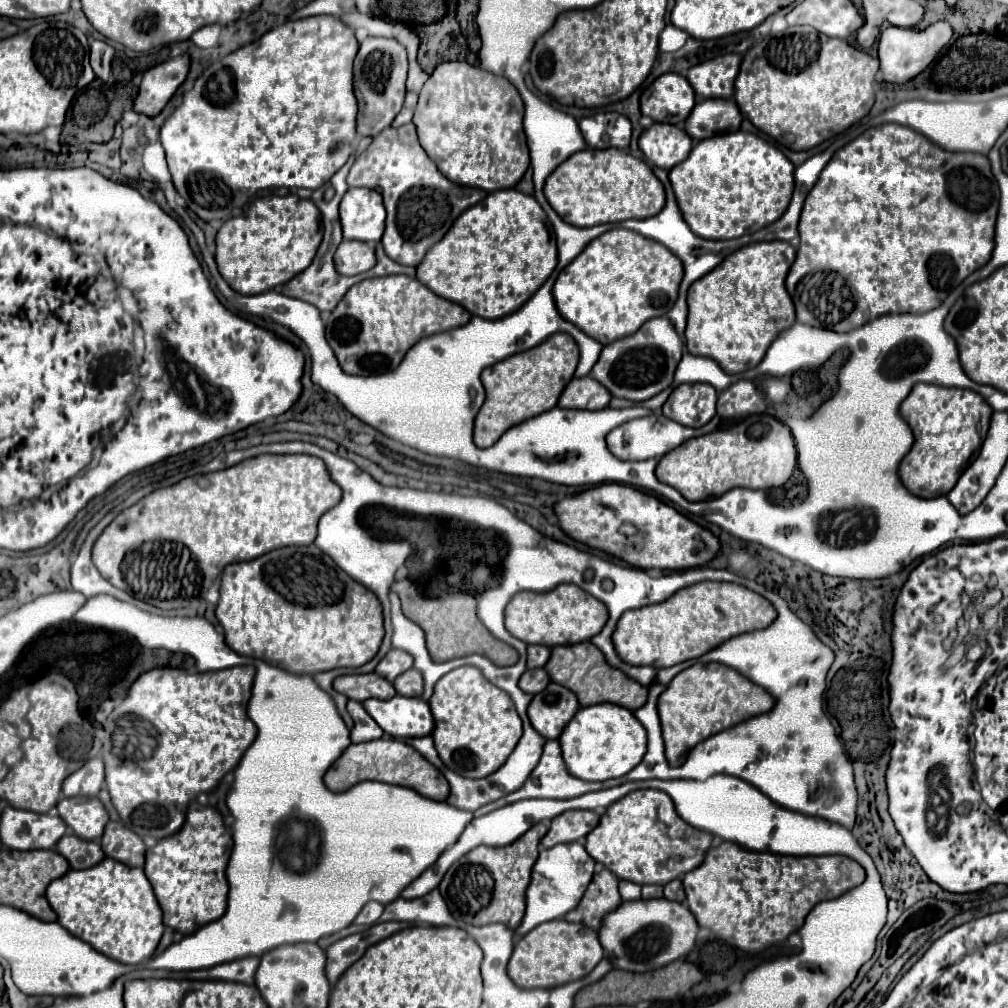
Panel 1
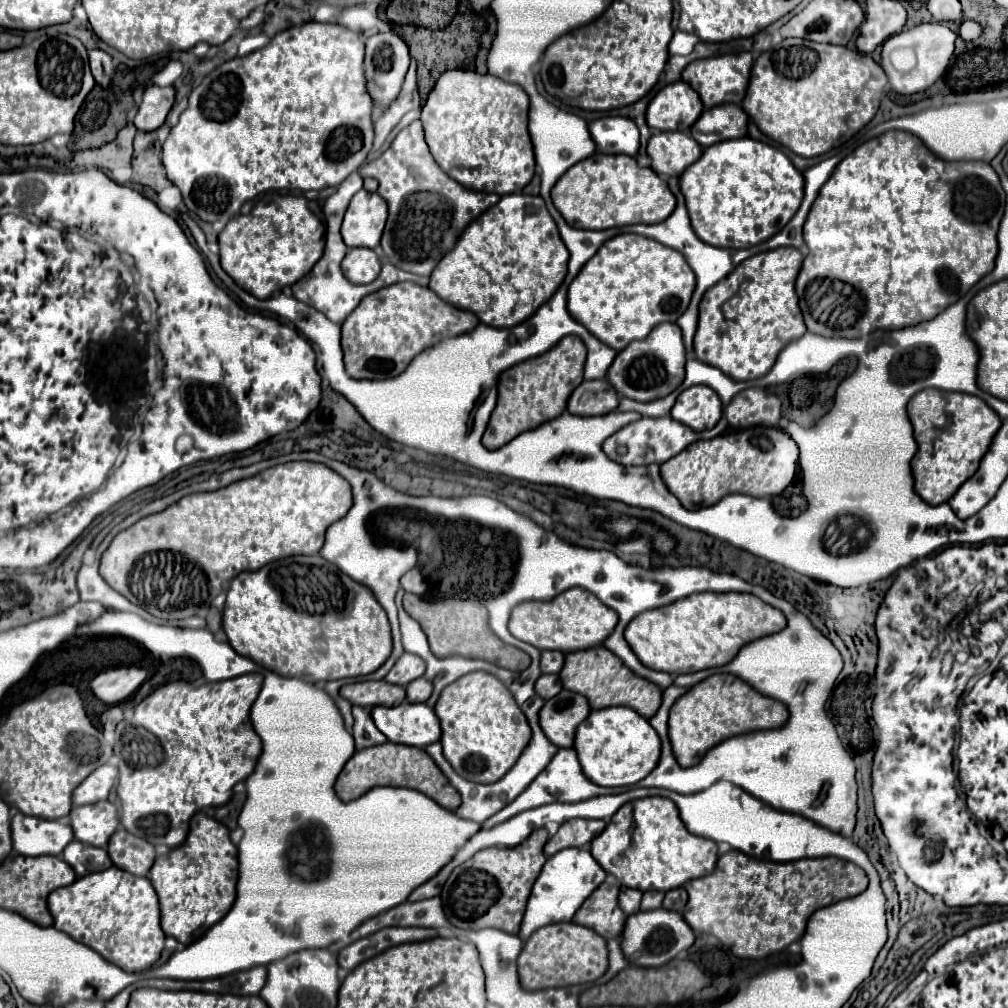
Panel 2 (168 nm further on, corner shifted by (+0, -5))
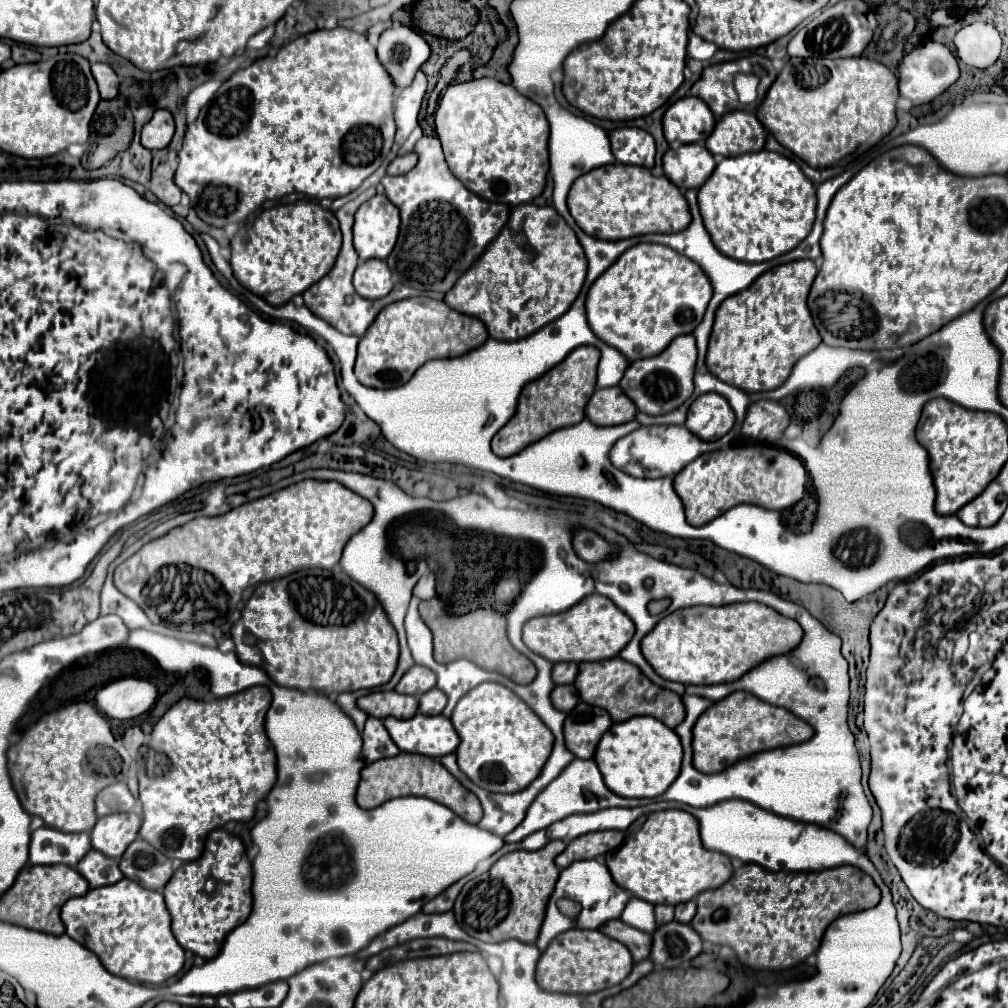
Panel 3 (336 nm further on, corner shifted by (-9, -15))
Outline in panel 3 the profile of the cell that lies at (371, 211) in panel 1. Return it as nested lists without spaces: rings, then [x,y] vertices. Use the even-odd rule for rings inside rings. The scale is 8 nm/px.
[[[373,196],[355,214],[353,242],[359,260],[387,258],[399,234],[399,210],[385,196]]]

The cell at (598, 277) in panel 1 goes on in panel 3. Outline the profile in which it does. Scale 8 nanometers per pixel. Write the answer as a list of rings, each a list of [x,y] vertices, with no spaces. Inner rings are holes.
[[[635,244],[623,252],[589,288],[585,310],[589,328],[605,342],[617,348],[629,362],[657,356],[667,344],[681,334],[691,334],[701,322],[707,302],[711,300],[711,284],[705,272],[689,258],[669,250],[663,244]]]

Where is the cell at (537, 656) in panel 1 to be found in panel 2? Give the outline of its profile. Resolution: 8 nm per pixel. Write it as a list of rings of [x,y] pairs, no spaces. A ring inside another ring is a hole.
[[[544,650],[540,666],[542,666],[544,674],[558,674],[562,670],[562,666],[564,666],[564,654],[562,652]]]

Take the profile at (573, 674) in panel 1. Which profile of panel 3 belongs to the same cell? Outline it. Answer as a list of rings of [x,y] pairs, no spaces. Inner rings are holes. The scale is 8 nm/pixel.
[[[609,658],[603,662],[581,662],[579,676],[575,680],[575,688],[579,690],[579,696],[583,702],[601,706],[603,710],[609,712],[613,722],[649,714],[649,716],[661,720],[663,724],[667,724],[669,728],[675,728],[685,718],[685,708],[683,708],[681,696],[677,696],[671,690],[651,684],[637,666],[633,666],[621,658]],[[619,698],[625,702],[625,706],[619,706],[621,704]]]

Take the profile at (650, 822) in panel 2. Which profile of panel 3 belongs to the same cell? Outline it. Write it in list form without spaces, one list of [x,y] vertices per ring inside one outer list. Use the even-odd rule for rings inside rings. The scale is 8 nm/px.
[[[683,810],[651,812],[635,820],[625,830],[623,844],[615,852],[605,854],[605,864],[621,888],[651,904],[667,902],[671,906],[725,884],[733,874],[729,856],[703,848],[697,820]]]

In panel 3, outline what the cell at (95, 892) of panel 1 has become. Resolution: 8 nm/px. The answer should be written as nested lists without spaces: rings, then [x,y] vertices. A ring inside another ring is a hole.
[[[123,878],[117,884],[93,888],[81,898],[67,900],[61,908],[61,920],[65,924],[65,934],[69,934],[69,938],[95,952],[111,974],[121,976],[125,980],[137,980],[141,984],[161,984],[183,968],[185,954],[171,934],[171,916],[163,902],[163,894],[147,890],[133,880]]]

